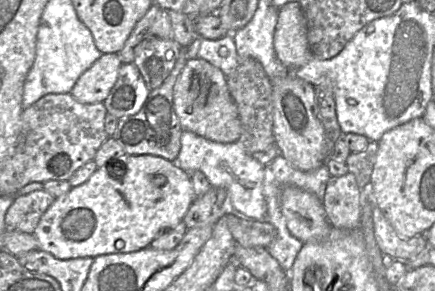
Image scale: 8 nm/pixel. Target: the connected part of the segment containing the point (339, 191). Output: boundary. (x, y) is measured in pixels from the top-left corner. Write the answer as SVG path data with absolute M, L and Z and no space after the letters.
M352 173L330 176L325 189L323 207L332 227L345 230L360 229L361 192L362 189L357 185Z

